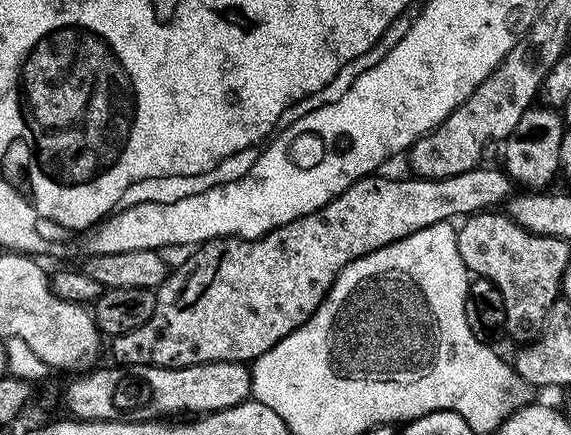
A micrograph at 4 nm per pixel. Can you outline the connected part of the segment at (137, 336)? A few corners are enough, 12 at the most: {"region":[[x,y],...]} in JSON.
{"region":[[499,166],[357,179],[261,239],[199,244],[122,366],[247,364],[336,275],[507,204]]}

